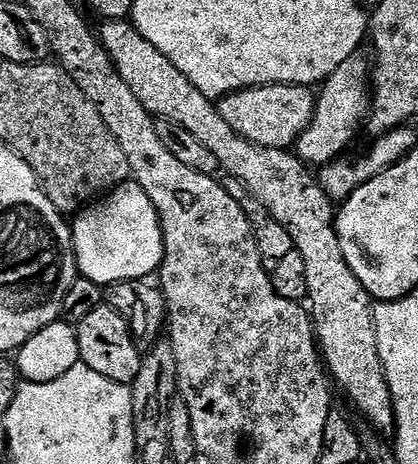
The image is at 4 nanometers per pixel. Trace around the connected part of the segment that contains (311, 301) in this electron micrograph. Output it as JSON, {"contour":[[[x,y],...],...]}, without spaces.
{"contour":[[[108,19],[101,24],[100,38],[102,48],[108,53],[108,57],[113,61],[115,69],[124,77],[124,85],[136,93],[136,101],[148,109],[148,113],[159,119],[167,119],[192,133],[196,141],[201,141],[210,152],[216,156],[219,168],[232,179],[239,179],[272,213],[284,229],[288,229],[288,237],[292,237],[294,249],[300,253],[300,257],[306,263],[308,276],[308,309],[311,316],[311,322],[314,325],[314,334],[316,342],[320,348],[321,358],[324,360],[324,366],[328,372],[329,378],[333,380],[344,394],[350,398],[350,403],[367,419],[369,426],[379,433],[388,433],[394,431],[394,402],[392,393],[388,389],[388,381],[384,373],[384,365],[380,361],[380,349],[376,341],[376,325],[374,324],[375,302],[373,296],[367,293],[364,285],[360,284],[360,279],[350,270],[348,263],[344,260],[343,249],[340,248],[340,241],[337,228],[336,207],[333,200],[327,197],[327,193],[322,188],[319,176],[307,164],[298,158],[293,150],[283,149],[281,147],[265,147],[248,142],[236,129],[224,121],[218,112],[218,104],[213,99],[204,97],[152,41],[140,37],[140,33],[134,27],[133,22],[124,19]]]}

